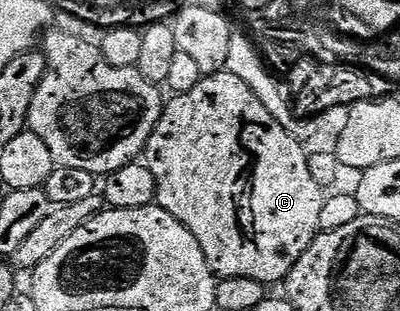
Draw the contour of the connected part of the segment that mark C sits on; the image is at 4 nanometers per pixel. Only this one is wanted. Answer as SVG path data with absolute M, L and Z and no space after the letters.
M228 70L203 77L196 85L196 89L183 95L174 95L171 100L171 103L169 100L163 106L160 121L156 125L156 129L152 129L152 137L148 137L144 152L146 168L150 170L152 177L156 177L154 197L157 206L172 213L172 217L176 217L176 221L180 221L180 225L184 225L184 229L188 229L188 233L192 233L192 237L196 237L196 241L200 241L200 249L204 249L204 257L208 261L212 273L218 279L252 277L252 281L260 281L267 285L281 284L285 280L286 274L292 269L292 265L296 265L296 261L300 261L300 257L320 233L318 226L320 225L320 209L322 208L324 189L320 185L316 185L316 181L312 181L312 173L308 169L308 151L302 148L305 146L296 137L292 137L292 133L288 133L288 129L284 129L284 125L280 125L280 121L276 121L276 117L272 117L272 113L268 113L268 109L264 109L260 97L256 97L256 93L252 89L248 89L248 85L244 85L244 81L240 81L240 77L236 77Z

